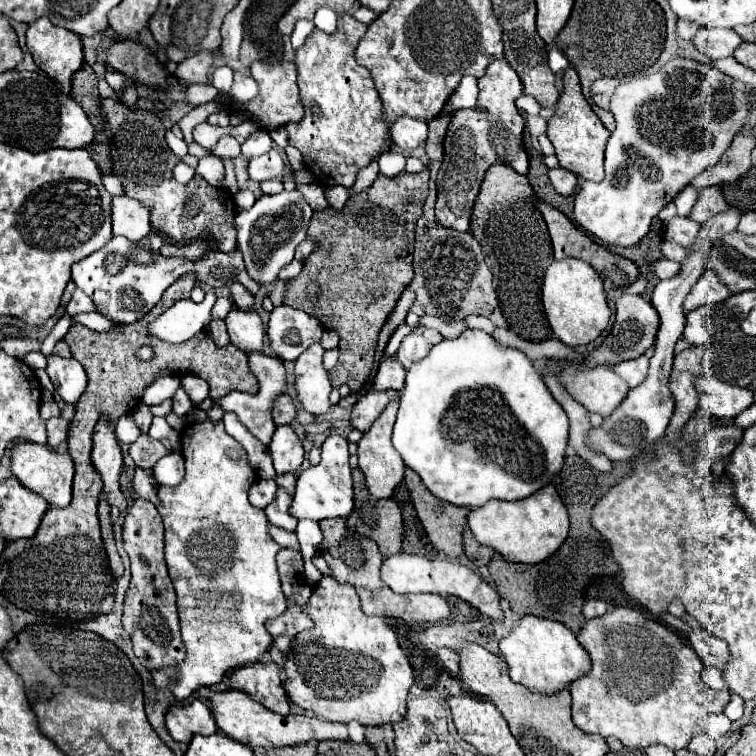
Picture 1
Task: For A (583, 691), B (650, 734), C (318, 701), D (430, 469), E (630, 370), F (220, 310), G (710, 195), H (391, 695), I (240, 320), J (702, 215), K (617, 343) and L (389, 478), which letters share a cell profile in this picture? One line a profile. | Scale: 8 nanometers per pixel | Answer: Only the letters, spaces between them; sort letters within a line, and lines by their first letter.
A B
C H
D
E
F
G J
I
K
L

